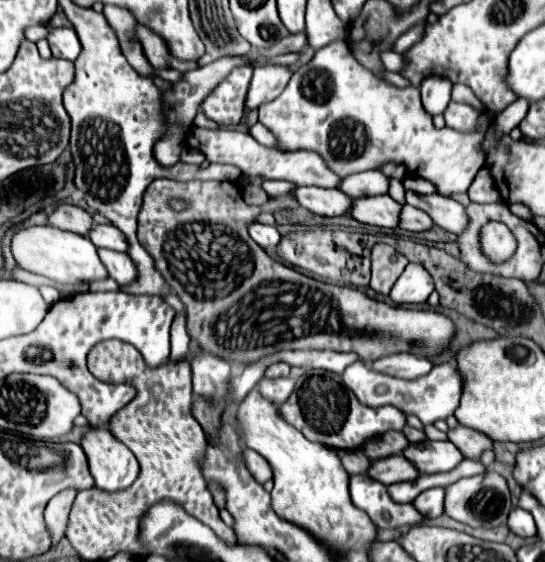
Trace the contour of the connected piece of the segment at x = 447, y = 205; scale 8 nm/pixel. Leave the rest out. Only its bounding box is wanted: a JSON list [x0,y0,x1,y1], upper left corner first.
[406,191,468,235]

